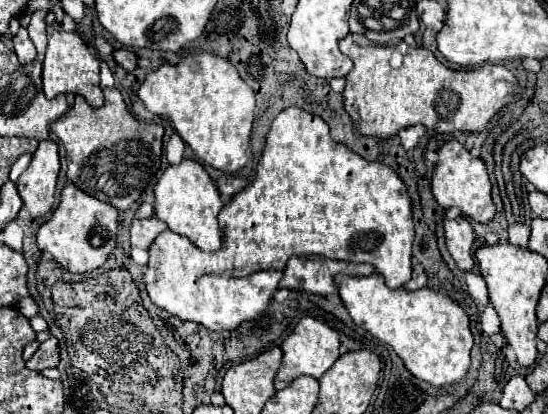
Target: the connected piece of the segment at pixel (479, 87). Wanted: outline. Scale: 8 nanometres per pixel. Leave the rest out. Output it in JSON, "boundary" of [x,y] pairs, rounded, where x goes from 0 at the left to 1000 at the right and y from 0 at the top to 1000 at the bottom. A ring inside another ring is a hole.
{"boundary":[[[635,80],[620,94],[620,123],[646,147],[646,167],[631,181],[628,258],[661,326],[690,336],[712,336],[730,312],[763,297],[796,321],[880,316],[945,225],[945,191],[920,157],[887,152],[858,171],[832,171],[807,157],[788,123],[774,114],[748,118],[735,97],[715,130],[715,114],[697,114],[675,104],[664,85]]]}

